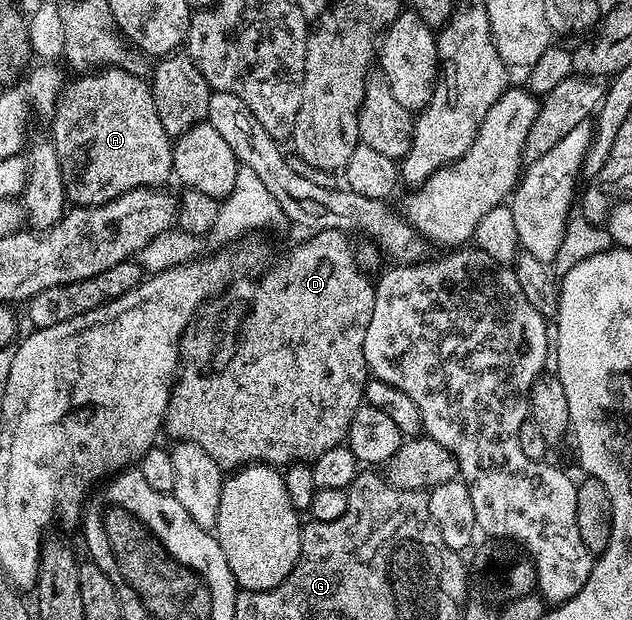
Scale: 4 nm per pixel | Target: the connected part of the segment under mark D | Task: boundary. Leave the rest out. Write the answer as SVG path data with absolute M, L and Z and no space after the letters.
M346 231L314 232L304 243L297 244L280 263L272 262L256 278L260 278L256 283L243 281L232 286L229 291L231 296L228 299L220 298L220 303L208 313L207 320L204 323L196 322L186 332L181 343L181 366L171 389L165 416L165 431L172 435L172 440L201 445L201 449L205 449L205 453L209 453L209 457L213 457L213 461L224 469L238 469L253 463L283 469L292 463L313 461L321 457L325 449L333 449L346 440L355 411L365 403L365 384L369 378L365 361L365 329L369 329L369 321L373 321L375 304L375 283L369 276L363 275L367 273L357 258L356 248L351 248L347 239L350 238Z

